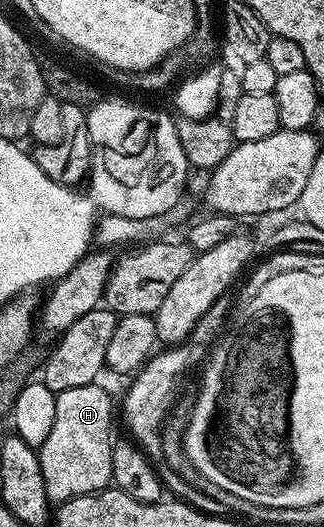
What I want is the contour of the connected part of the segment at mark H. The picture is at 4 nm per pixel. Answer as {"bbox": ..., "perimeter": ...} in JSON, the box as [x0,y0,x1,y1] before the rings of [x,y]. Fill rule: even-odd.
{"bbox":[37,382,115,505],"perimeter":[[[100,382],[79,385],[79,389],[56,392],[55,421],[51,433],[37,452],[43,485],[47,485],[50,504],[60,505],[75,497],[94,495],[110,486],[111,449],[115,442],[115,399],[101,388]]]}

